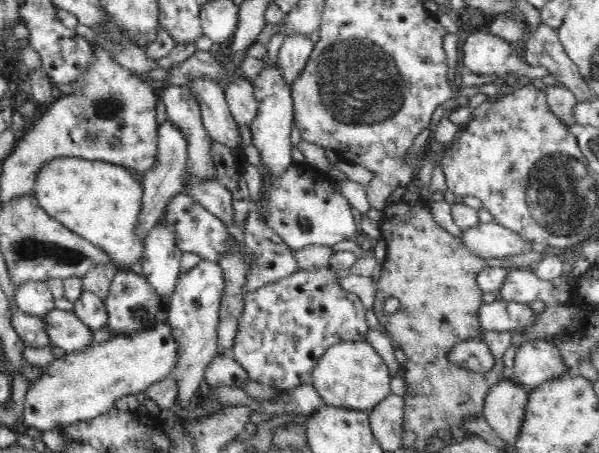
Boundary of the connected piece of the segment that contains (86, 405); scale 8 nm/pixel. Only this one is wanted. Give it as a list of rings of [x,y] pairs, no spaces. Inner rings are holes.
[[[160,317],[151,329],[133,333],[133,335],[114,336],[101,345],[93,345],[85,351],[66,352],[64,356],[55,358],[54,361],[30,383],[25,396],[23,409],[23,423],[27,427],[33,427],[39,431],[57,431],[59,427],[67,427],[79,421],[93,419],[98,415],[107,413],[115,407],[115,401],[147,391],[153,383],[161,381],[178,362],[179,346],[173,338],[173,329],[167,322],[166,317]]]

